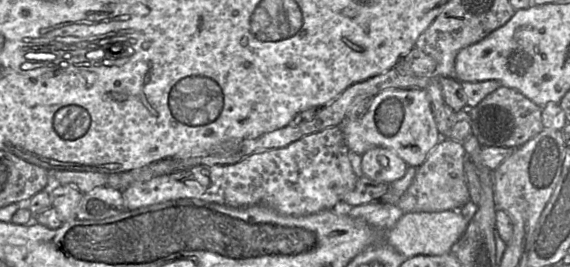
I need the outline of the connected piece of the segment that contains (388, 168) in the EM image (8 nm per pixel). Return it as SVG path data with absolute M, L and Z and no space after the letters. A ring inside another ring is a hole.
M375 147L361 155L363 176L376 182L392 183L402 178L408 164L391 149Z

